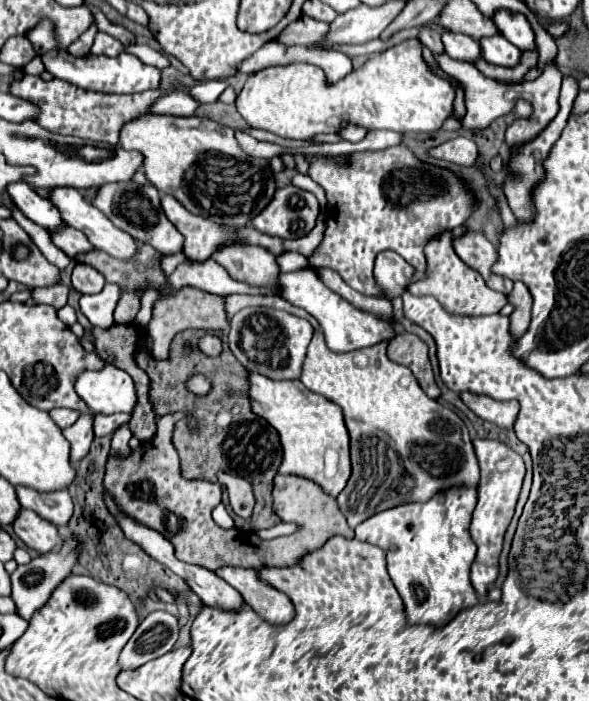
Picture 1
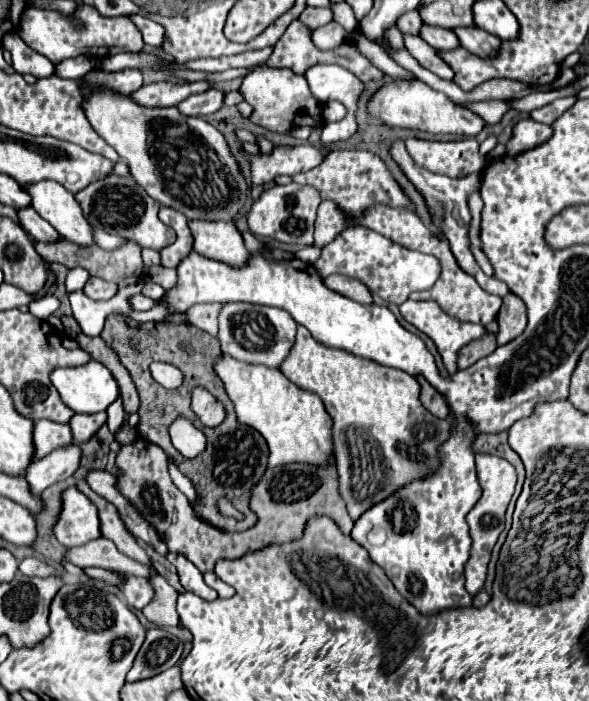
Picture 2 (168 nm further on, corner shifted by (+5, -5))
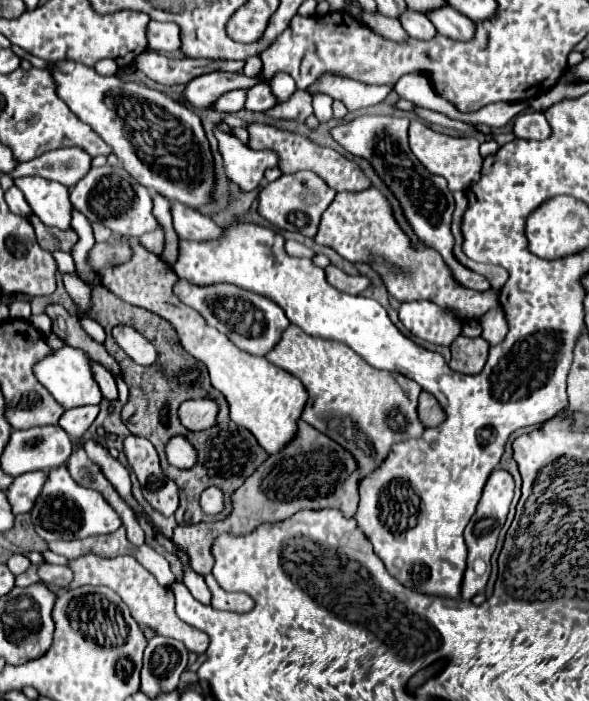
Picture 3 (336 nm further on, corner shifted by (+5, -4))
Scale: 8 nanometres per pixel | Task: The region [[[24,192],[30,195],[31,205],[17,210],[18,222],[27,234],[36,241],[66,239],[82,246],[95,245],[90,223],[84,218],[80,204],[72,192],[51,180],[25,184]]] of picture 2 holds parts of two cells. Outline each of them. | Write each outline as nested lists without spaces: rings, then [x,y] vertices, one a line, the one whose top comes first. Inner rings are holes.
[[[51,180],[25,184],[24,192],[30,195],[31,205],[55,232],[74,244],[95,245],[90,223],[84,218],[80,204],[72,192]]]
[[[26,205],[24,208],[17,210],[18,222],[27,234],[32,236],[36,241],[55,241],[61,239],[55,228],[46,222],[44,218],[32,208],[32,205]]]

